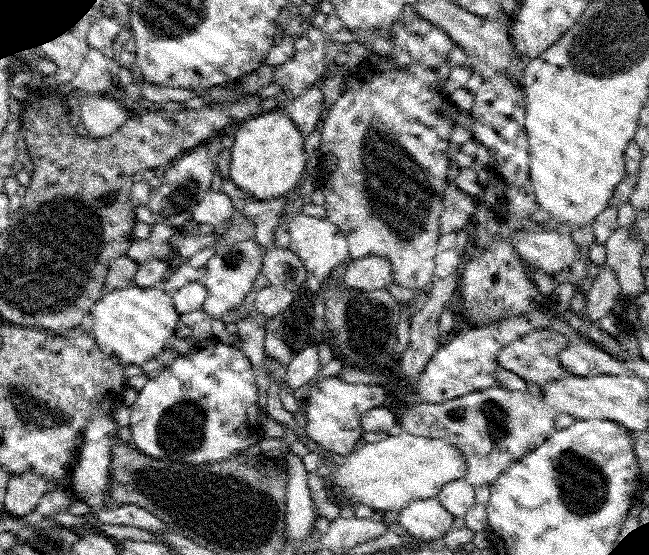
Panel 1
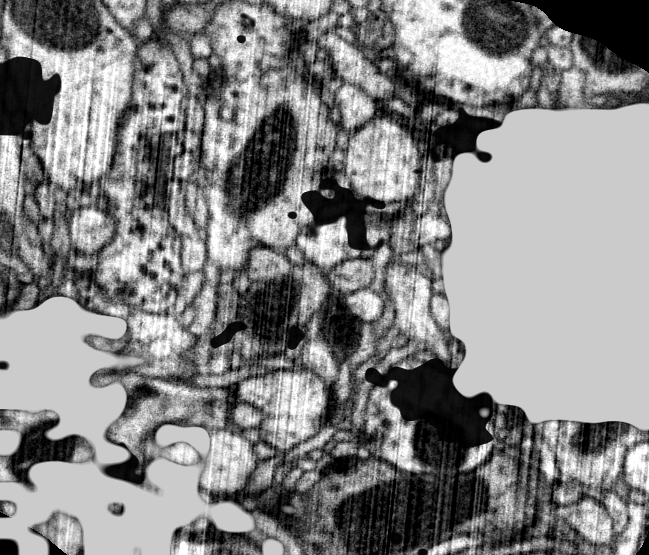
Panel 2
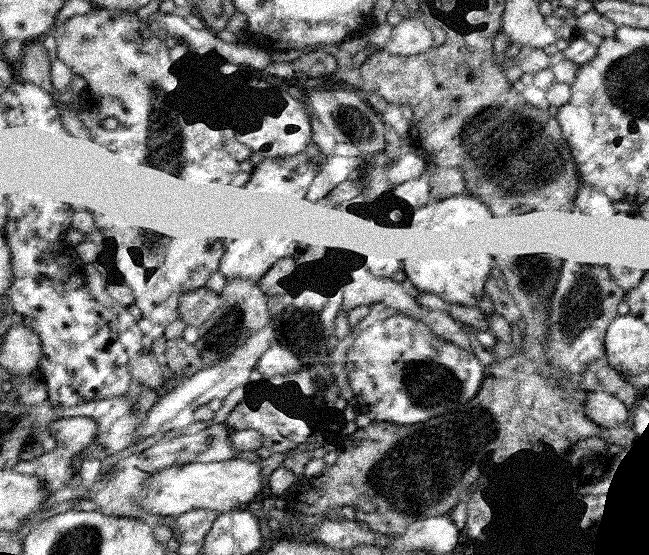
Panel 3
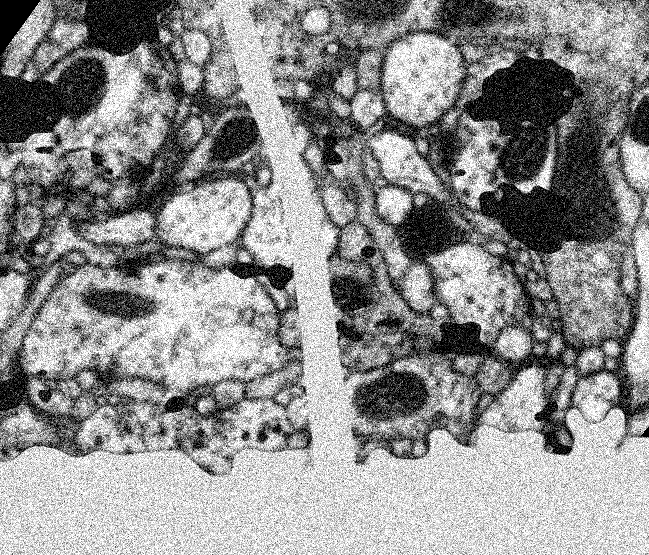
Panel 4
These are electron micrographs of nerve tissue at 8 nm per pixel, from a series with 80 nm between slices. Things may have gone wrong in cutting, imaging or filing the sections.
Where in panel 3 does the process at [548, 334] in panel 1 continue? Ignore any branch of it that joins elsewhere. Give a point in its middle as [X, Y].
[73, 434]

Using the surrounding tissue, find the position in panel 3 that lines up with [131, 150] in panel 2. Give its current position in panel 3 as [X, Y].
[32, 255]

